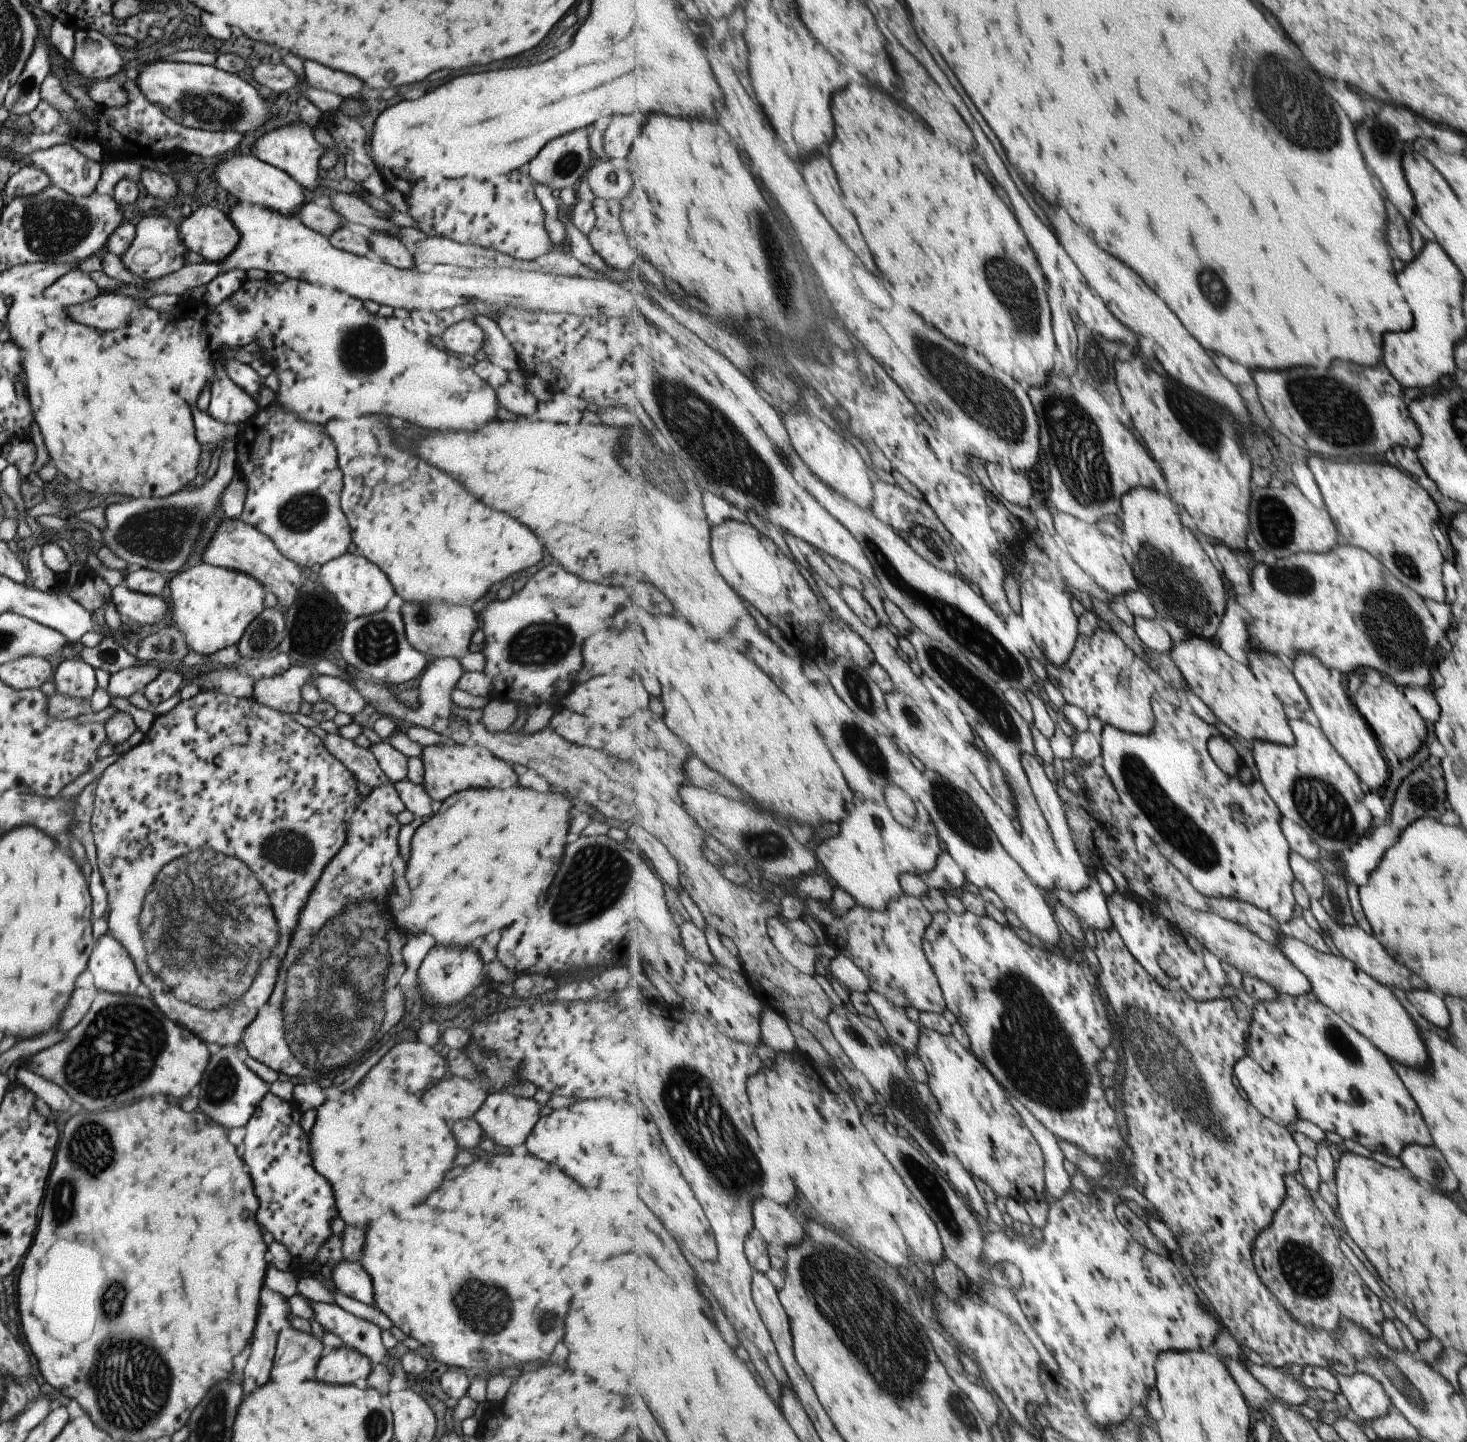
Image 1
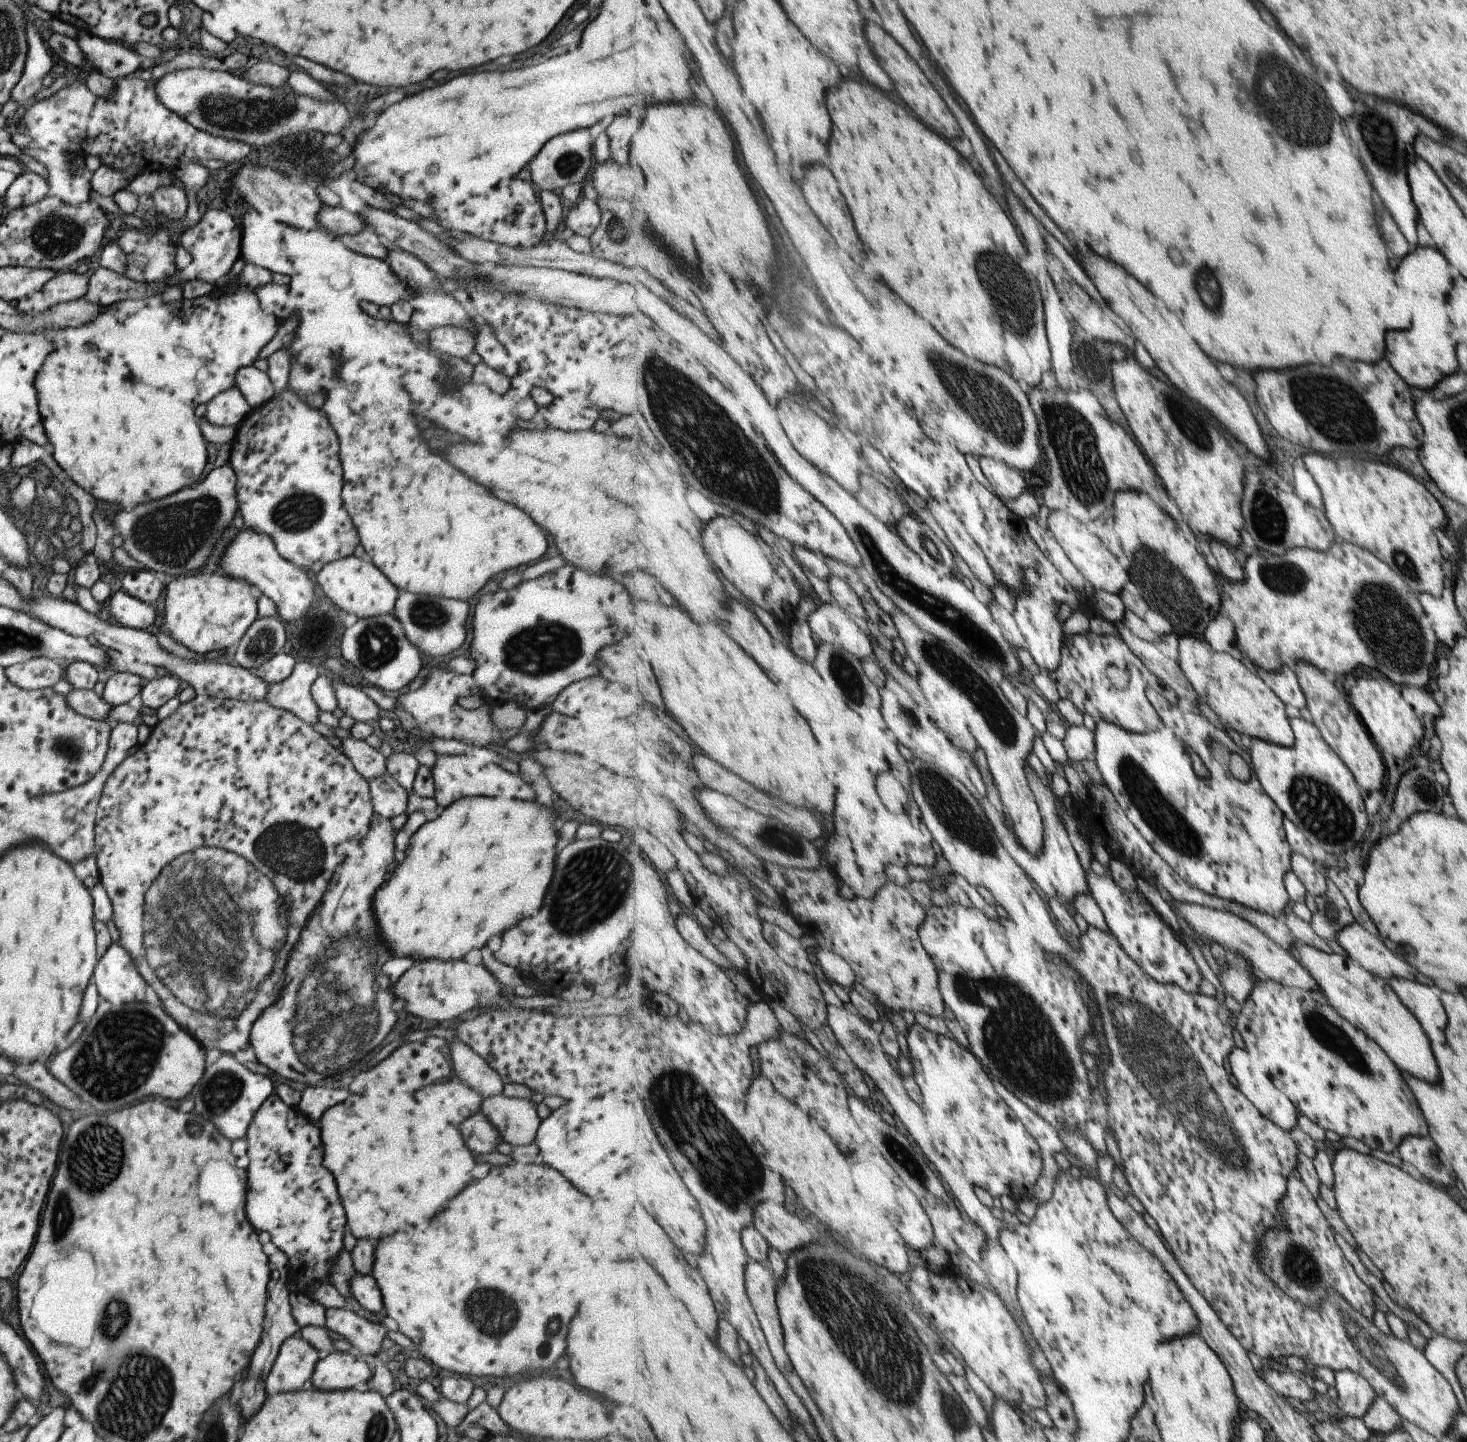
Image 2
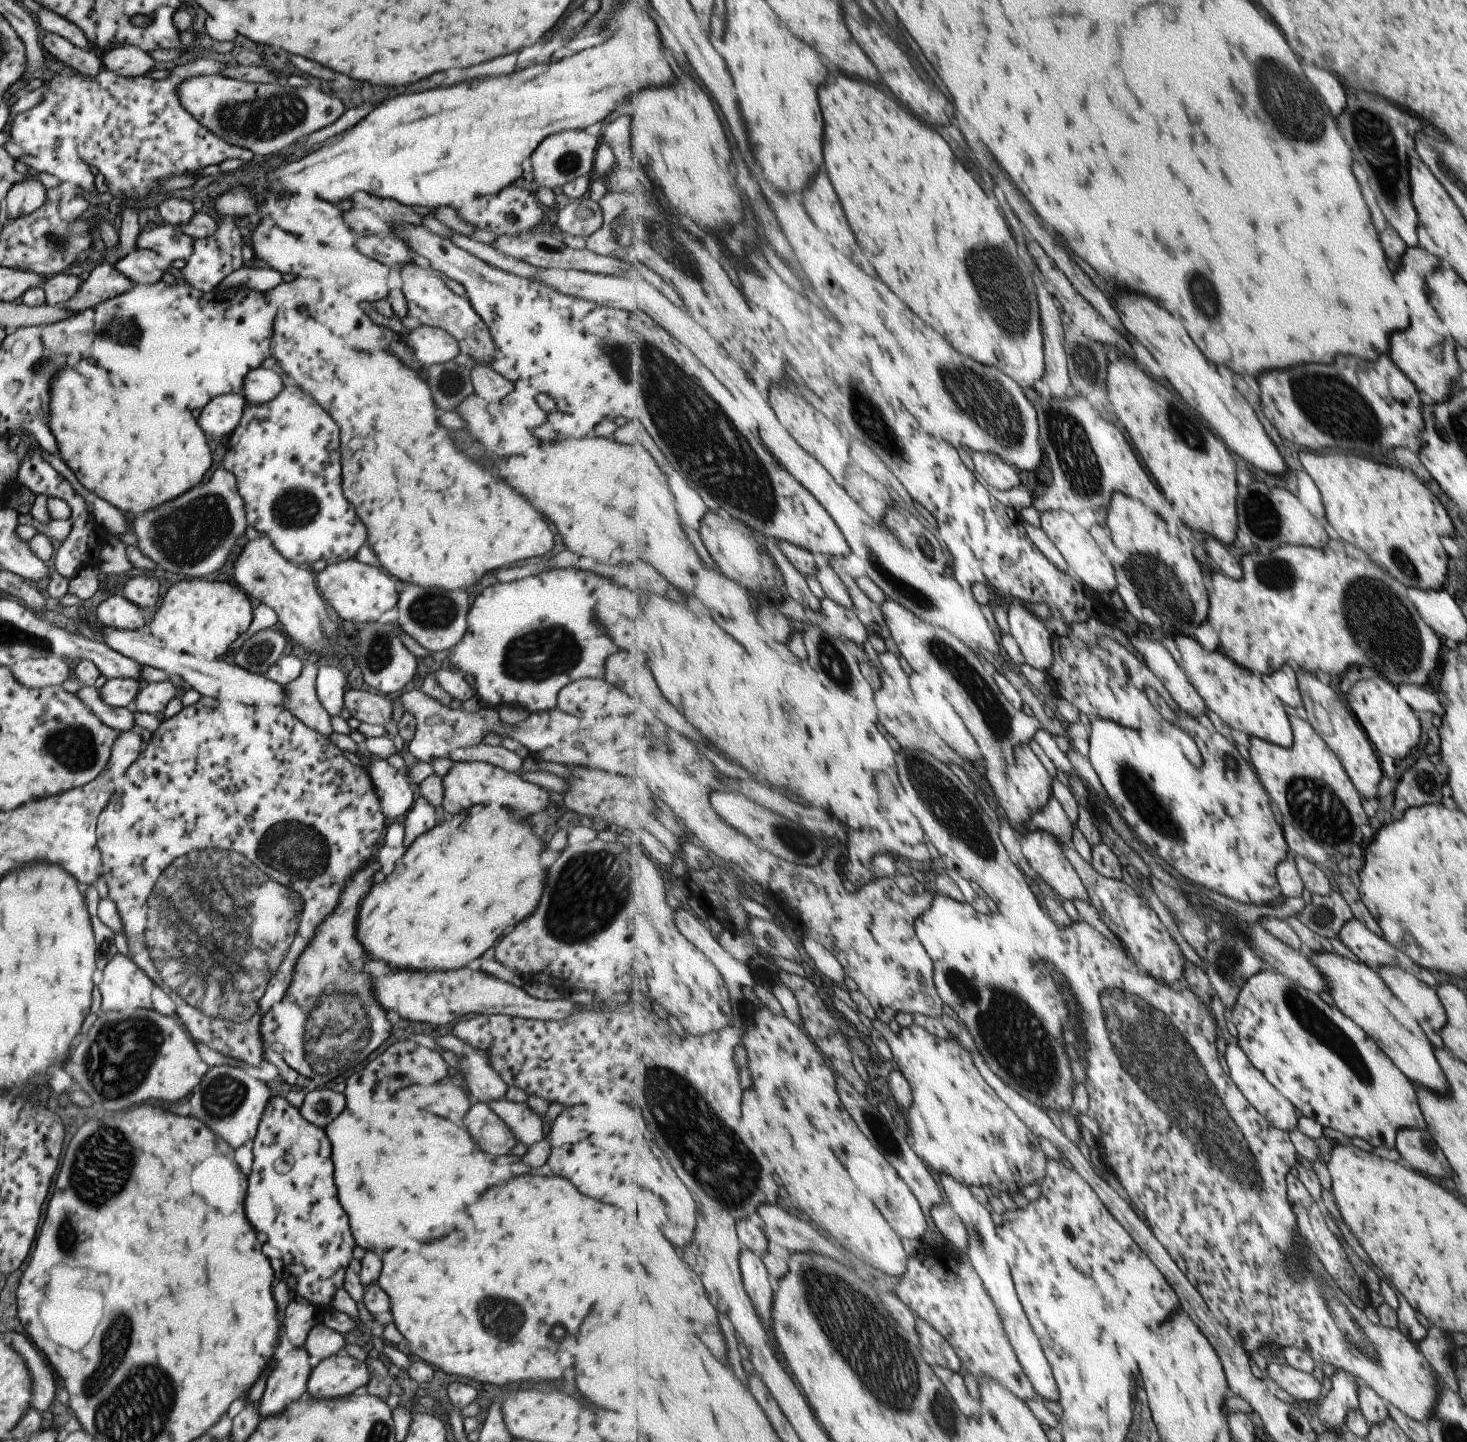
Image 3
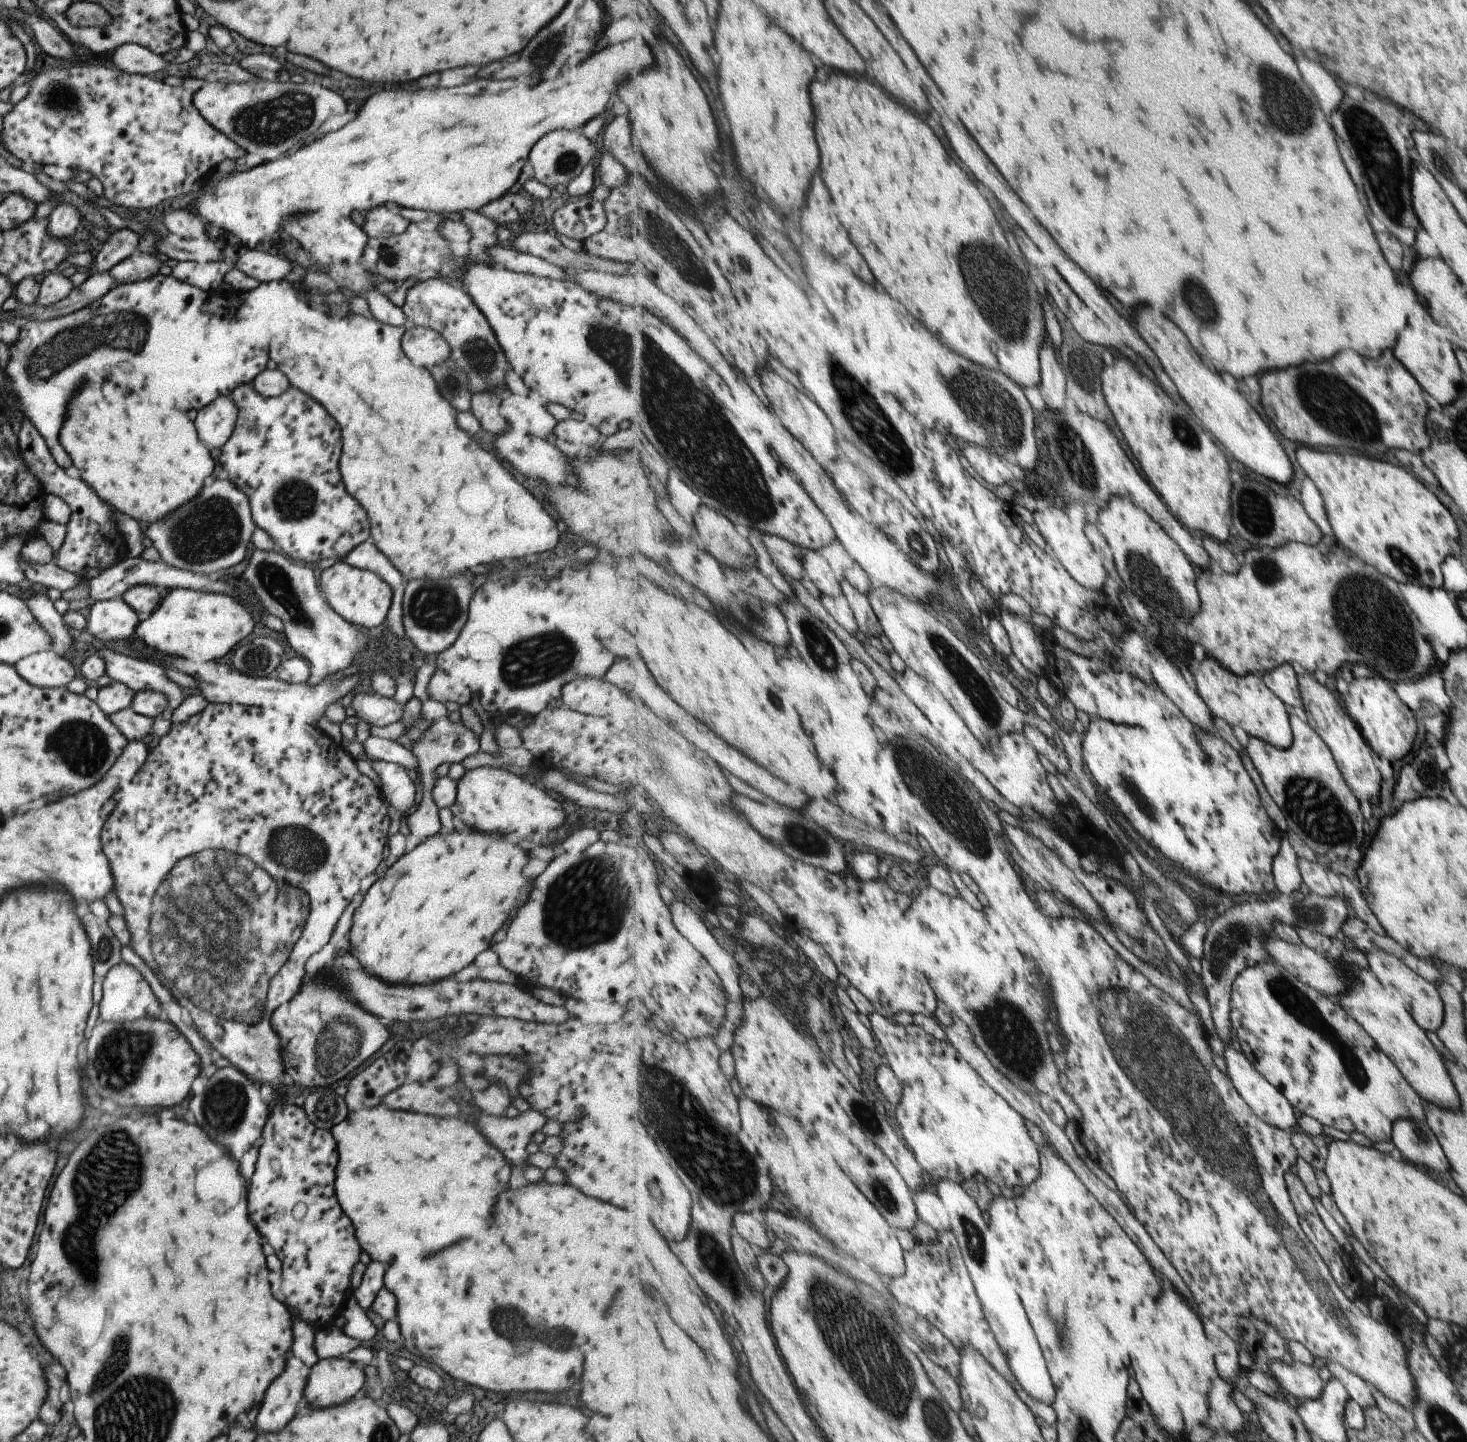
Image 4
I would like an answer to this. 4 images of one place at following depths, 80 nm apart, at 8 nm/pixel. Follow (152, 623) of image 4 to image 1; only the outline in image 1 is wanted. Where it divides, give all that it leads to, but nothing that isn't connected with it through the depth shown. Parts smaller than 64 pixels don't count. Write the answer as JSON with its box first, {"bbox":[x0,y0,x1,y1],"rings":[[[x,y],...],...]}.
{"bbox":[168,563,264,656],"rings":[[[191,563],[187,568],[183,568],[173,575],[168,584],[171,606],[169,611],[172,614],[172,622],[175,628],[182,632],[184,642],[199,656],[211,656],[221,648],[227,648],[232,644],[237,644],[243,631],[249,623],[262,611],[264,586],[258,583],[248,574],[213,566],[209,563]]]}

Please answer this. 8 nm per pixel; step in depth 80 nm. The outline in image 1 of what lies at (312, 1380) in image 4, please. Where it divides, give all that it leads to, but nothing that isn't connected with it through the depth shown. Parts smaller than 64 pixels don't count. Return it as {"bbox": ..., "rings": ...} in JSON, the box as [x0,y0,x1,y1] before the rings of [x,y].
{"bbox":[315,1345,370,1385],"rings":[[[341,1345],[321,1355],[315,1365],[315,1380],[329,1384],[352,1385],[355,1380],[367,1378],[370,1360],[355,1349]]]}

